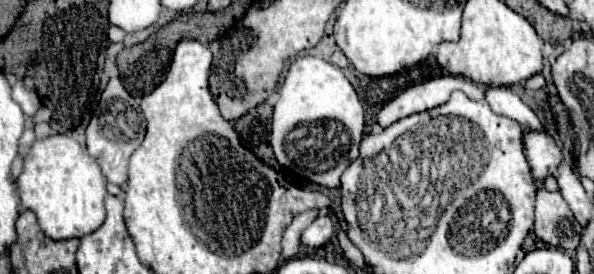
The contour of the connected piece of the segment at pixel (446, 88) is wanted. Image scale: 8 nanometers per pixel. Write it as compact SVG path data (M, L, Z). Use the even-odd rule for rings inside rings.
M438 76L438 78L432 78L428 82L422 82L422 84L416 84L416 86L410 86L408 90L404 90L400 96L396 96L392 102L388 102L378 112L376 120L380 122L382 128L388 128L390 124L398 122L400 118L406 118L406 116L418 114L418 112L426 112L430 108L446 104L454 90L462 90L468 98L480 100L480 98L484 98L486 86L482 86L482 84L474 86L470 80L460 78L460 76Z

